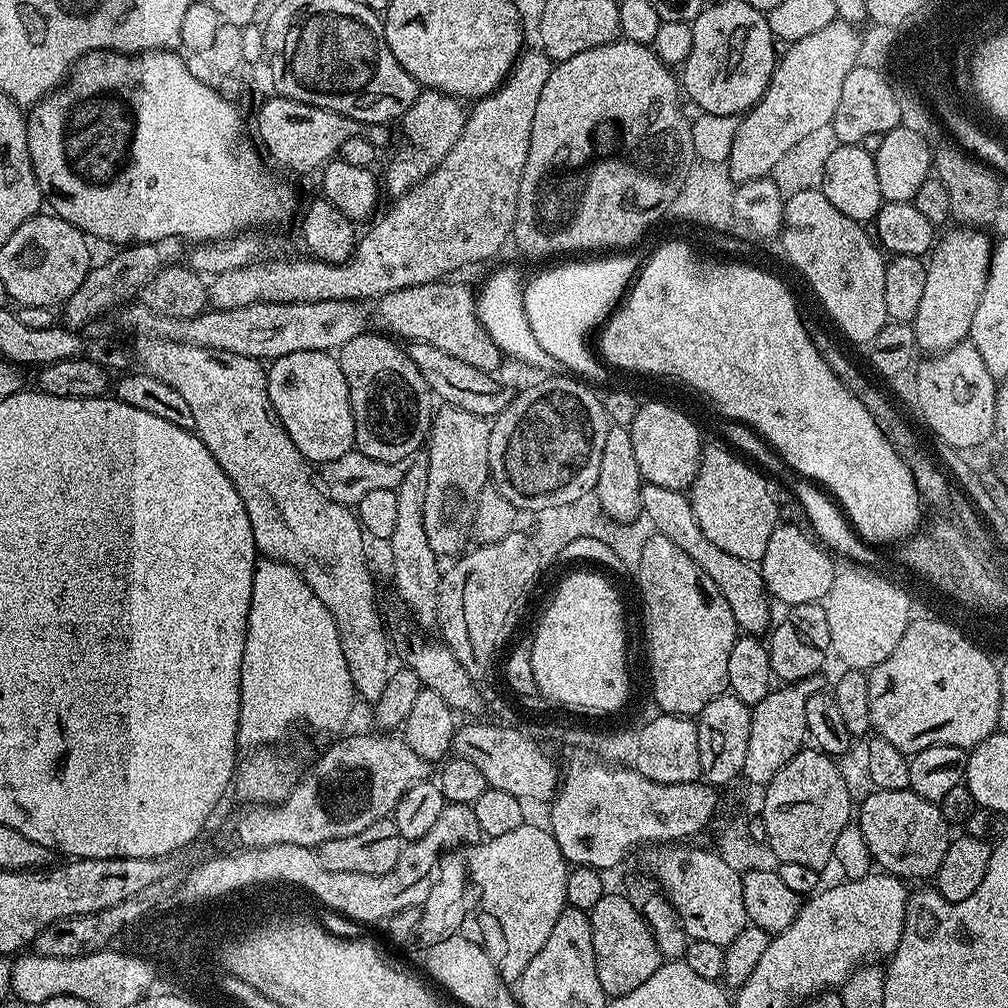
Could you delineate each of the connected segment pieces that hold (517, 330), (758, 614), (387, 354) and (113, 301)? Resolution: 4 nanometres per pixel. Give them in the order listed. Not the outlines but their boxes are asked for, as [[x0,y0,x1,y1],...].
[[476,264,557,374],[641,483,774,634],[338,330,434,464],[62,244,162,330]]

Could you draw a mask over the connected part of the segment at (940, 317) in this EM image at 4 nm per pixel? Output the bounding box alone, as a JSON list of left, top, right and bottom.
[910,226,993,354]

